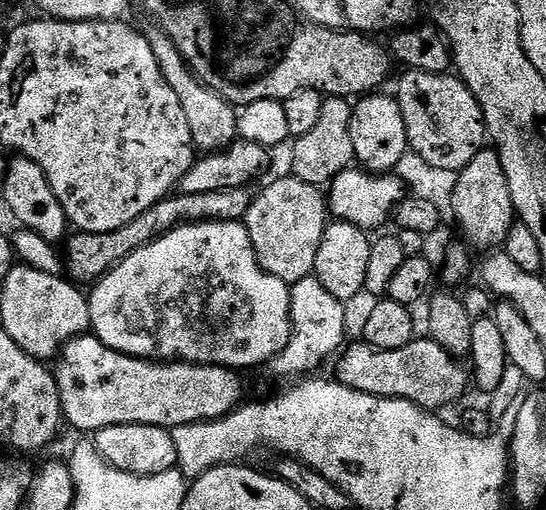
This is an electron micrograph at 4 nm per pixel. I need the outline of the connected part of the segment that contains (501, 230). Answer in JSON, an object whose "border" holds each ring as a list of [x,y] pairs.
{"border":[[[485,148],[473,156],[473,160],[464,170],[458,171],[455,187],[451,190],[451,210],[455,213],[455,222],[463,229],[463,238],[471,246],[482,252],[495,252],[506,243],[509,232],[517,225],[517,215],[513,196],[509,192],[509,180],[505,180],[505,168],[494,148]]]}

